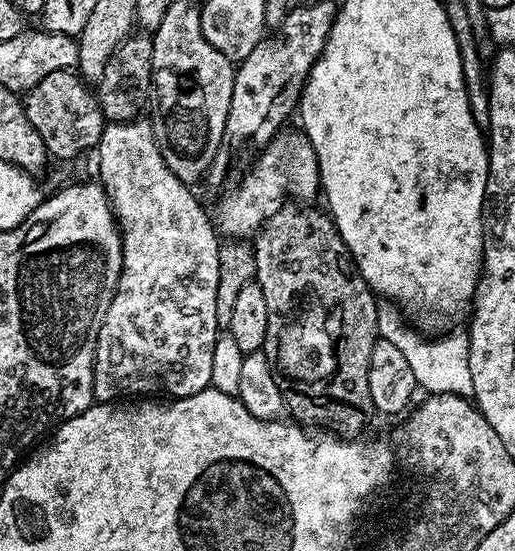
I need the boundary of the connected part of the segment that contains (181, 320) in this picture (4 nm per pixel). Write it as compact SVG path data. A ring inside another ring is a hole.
M136 117L130 123L107 123L104 126L99 145L99 176L103 192L111 202L111 212L115 214L115 222L119 225L119 234L123 236L123 268L117 281L117 289L109 309L105 313L105 321L99 330L95 346L95 367L93 368L93 396L98 402L113 403L126 400L128 397L174 397L183 399L198 391L206 391L211 386L213 351L215 340L221 335L221 324L217 321L217 273L219 272L220 236L212 218L199 208L199 203L191 193L192 188L183 183L165 165L165 157L161 157L161 149L157 149L153 129L146 118Z

